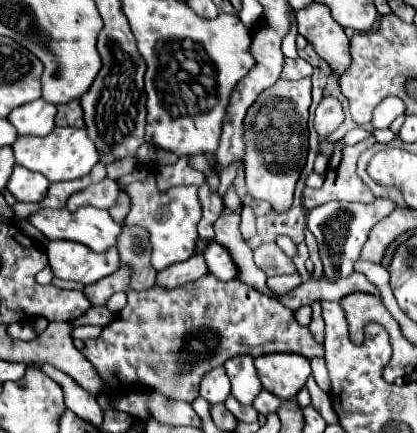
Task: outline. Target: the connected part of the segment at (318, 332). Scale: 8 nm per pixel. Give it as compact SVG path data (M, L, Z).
M319 302L317 304L313 304L311 306L313 308L313 320L311 320L311 324L309 324L309 330L311 330L311 334L313 334L313 338L319 342L319 344L323 344L323 318L321 318L321 306L319 306Z

